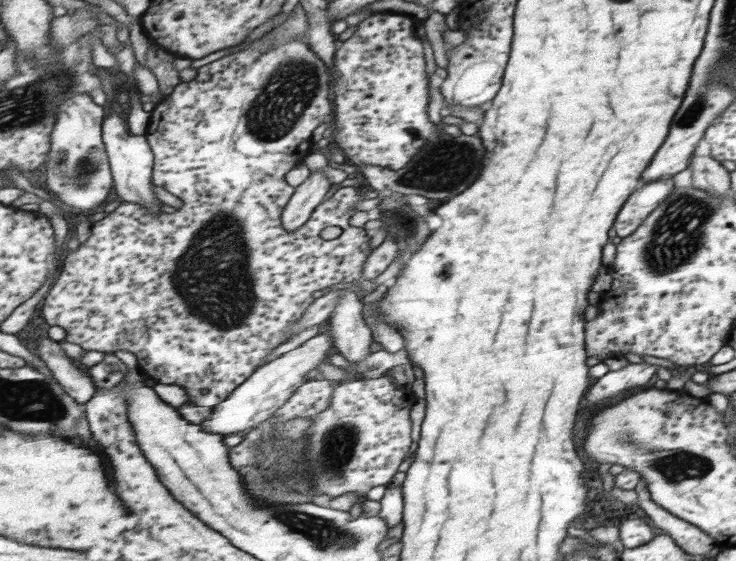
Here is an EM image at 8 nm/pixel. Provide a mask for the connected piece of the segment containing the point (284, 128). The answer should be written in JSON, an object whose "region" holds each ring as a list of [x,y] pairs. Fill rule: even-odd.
{"region":[[[260,37],[251,41],[245,50],[227,54],[215,61],[209,62],[197,69],[194,79],[181,82],[175,90],[153,108],[151,122],[149,123],[146,137],[150,141],[154,150],[154,184],[162,187],[180,199],[183,206],[175,212],[167,212],[163,215],[151,214],[147,208],[127,203],[119,205],[115,210],[105,215],[102,220],[95,222],[91,226],[91,237],[79,245],[76,250],[72,250],[64,258],[62,270],[51,287],[49,296],[44,300],[42,316],[50,326],[59,325],[66,332],[64,341],[82,346],[85,351],[99,351],[113,353],[117,350],[131,351],[138,356],[139,366],[143,375],[163,384],[183,385],[191,398],[191,404],[200,407],[213,406],[219,404],[226,396],[238,387],[249,375],[261,366],[261,362],[273,348],[285,342],[291,337],[291,327],[299,322],[307,308],[313,301],[313,292],[323,290],[333,284],[346,283],[354,285],[361,276],[361,267],[369,250],[369,240],[361,228],[353,228],[347,224],[349,216],[353,210],[349,208],[353,202],[361,201],[364,198],[362,192],[357,192],[355,188],[347,186],[339,188],[327,201],[315,207],[309,214],[308,220],[303,227],[297,231],[287,233],[282,226],[279,226],[279,214],[285,210],[286,204],[290,201],[293,188],[287,186],[283,176],[303,160],[303,156],[309,153],[309,138],[311,132],[321,124],[333,121],[331,116],[331,100],[329,100],[329,76],[324,62],[309,50],[301,39],[291,39],[285,43],[271,43],[267,37]],[[328,226],[336,226],[343,232],[342,235],[333,240],[322,240],[319,232]],[[227,314],[277,314],[277,316],[227,316]]]}

